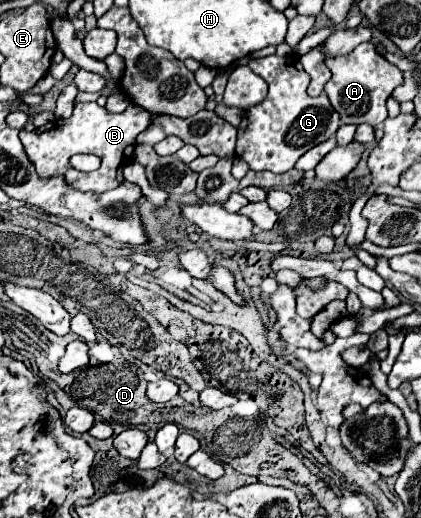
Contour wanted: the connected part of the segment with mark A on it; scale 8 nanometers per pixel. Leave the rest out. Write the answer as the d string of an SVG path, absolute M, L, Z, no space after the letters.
M371 41L357 45L347 55L327 57L325 63L333 73L325 85L325 93L333 109L341 115L341 123L353 123L353 125L369 123L375 127L387 119L385 101L393 93L393 89L403 83L403 77L399 69L395 69L395 65L391 65L383 55L375 51L375 45Z

